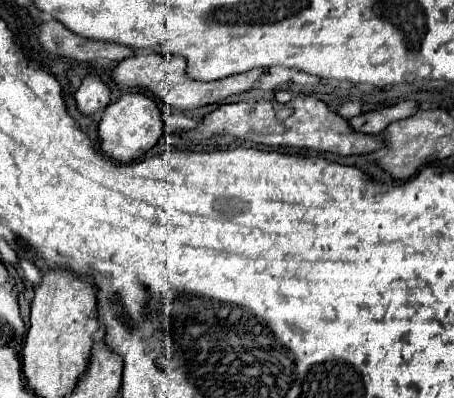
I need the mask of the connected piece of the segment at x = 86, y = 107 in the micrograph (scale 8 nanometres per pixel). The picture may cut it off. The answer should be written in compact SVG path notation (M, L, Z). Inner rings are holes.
M87 77L79 91L75 93L75 101L77 101L77 109L91 117L95 115L99 109L105 109L109 105L109 89L107 85L99 79L99 77Z

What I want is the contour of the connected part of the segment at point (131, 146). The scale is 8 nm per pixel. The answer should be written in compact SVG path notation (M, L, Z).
M125 93L119 97L119 101L111 103L105 109L97 131L101 153L117 163L129 163L143 157L157 143L161 133L163 133L161 111L157 103L143 93Z

